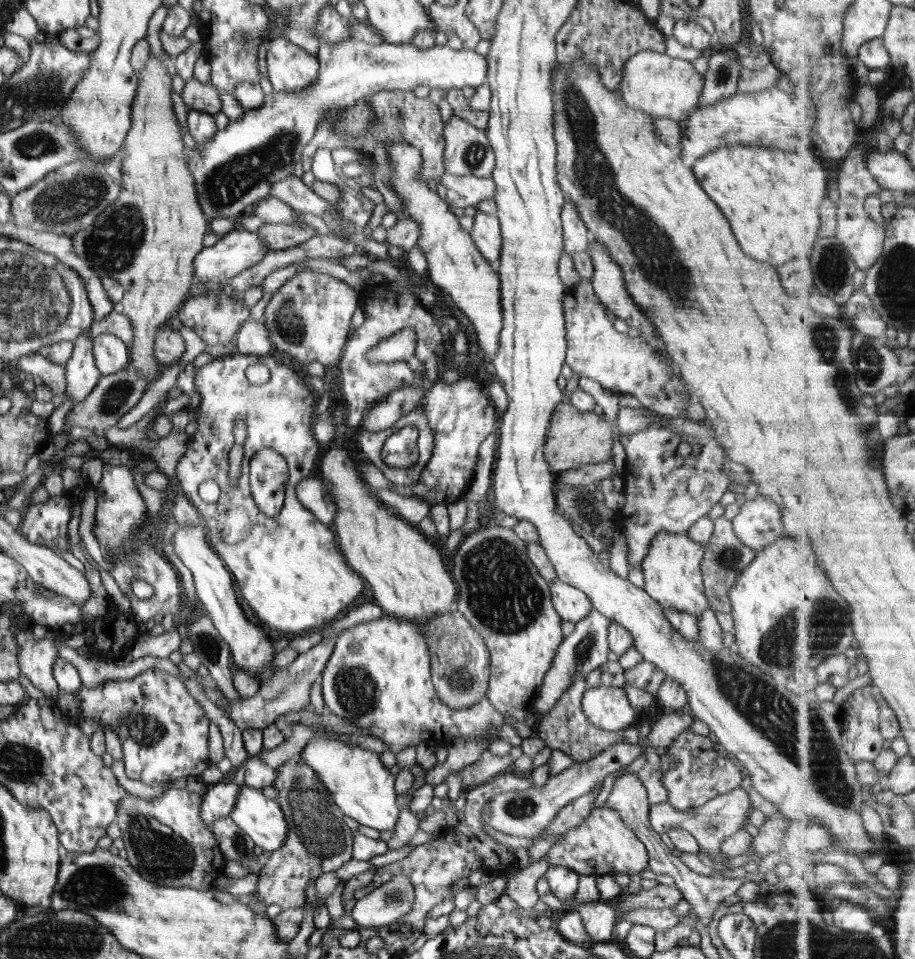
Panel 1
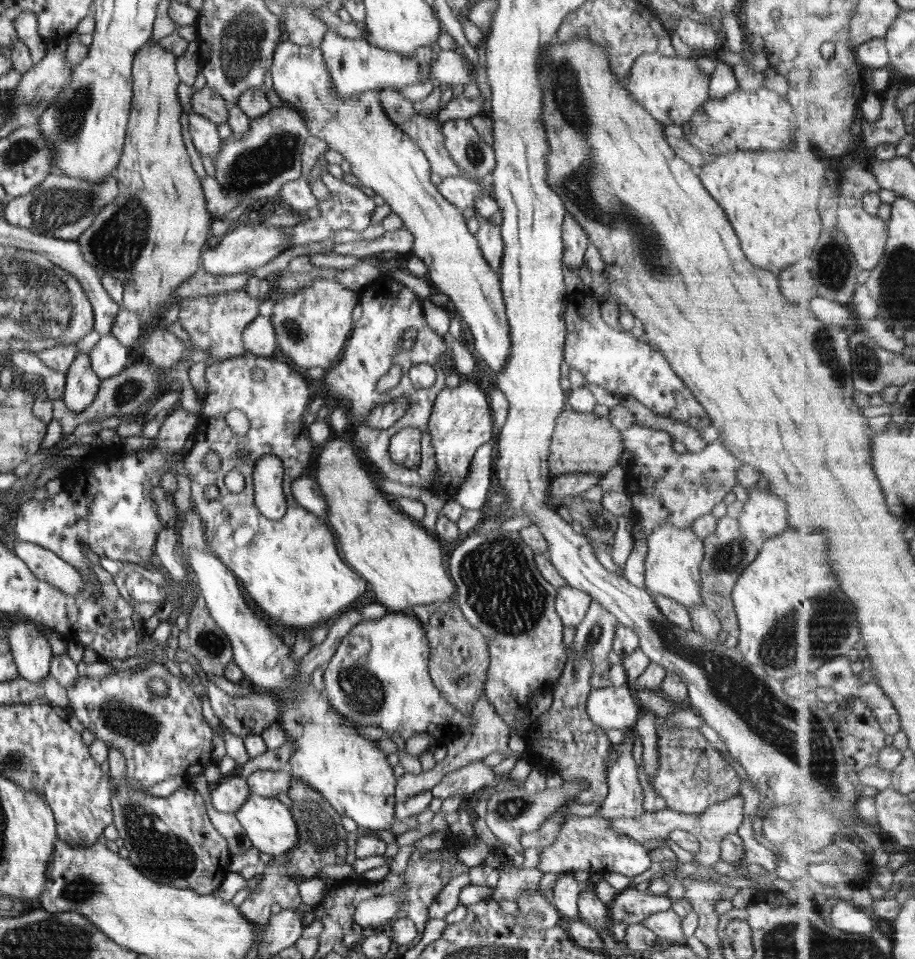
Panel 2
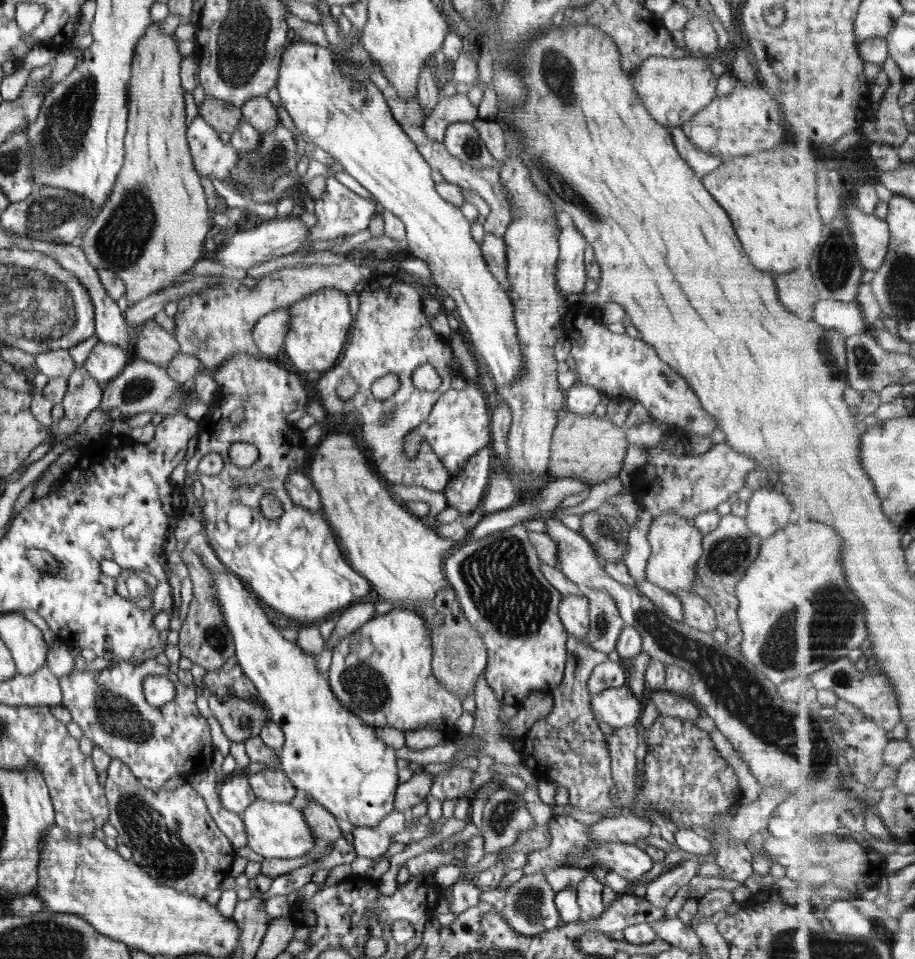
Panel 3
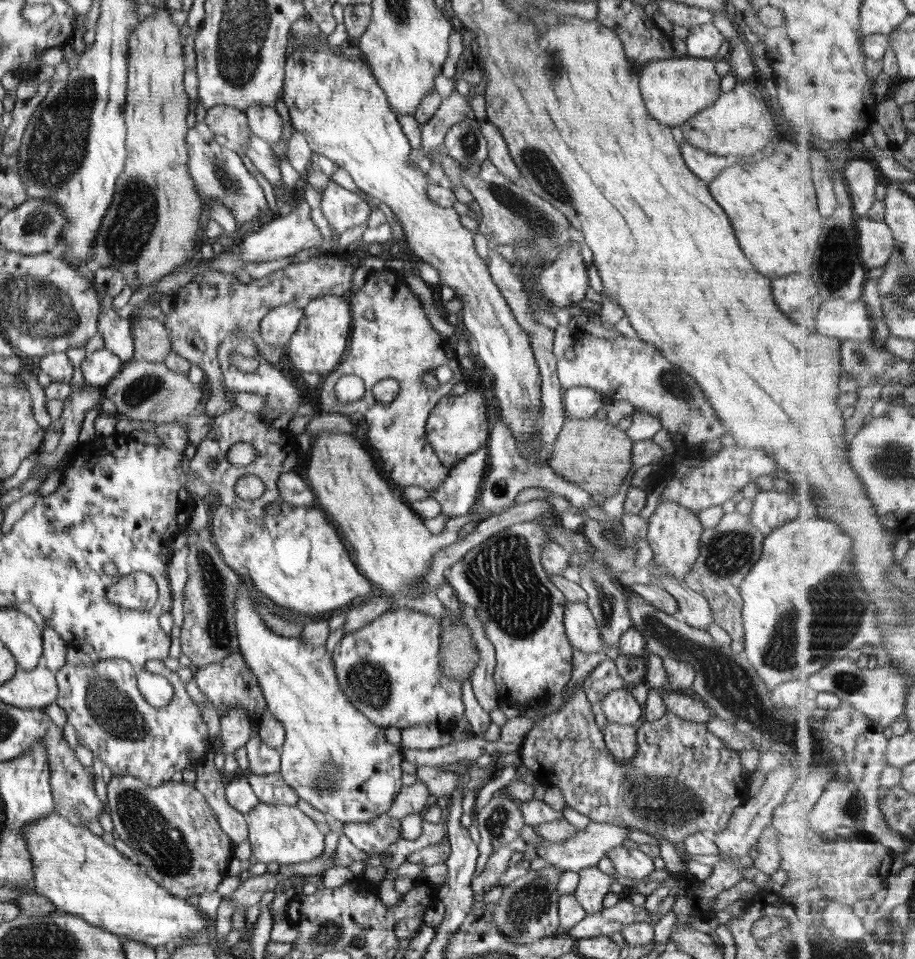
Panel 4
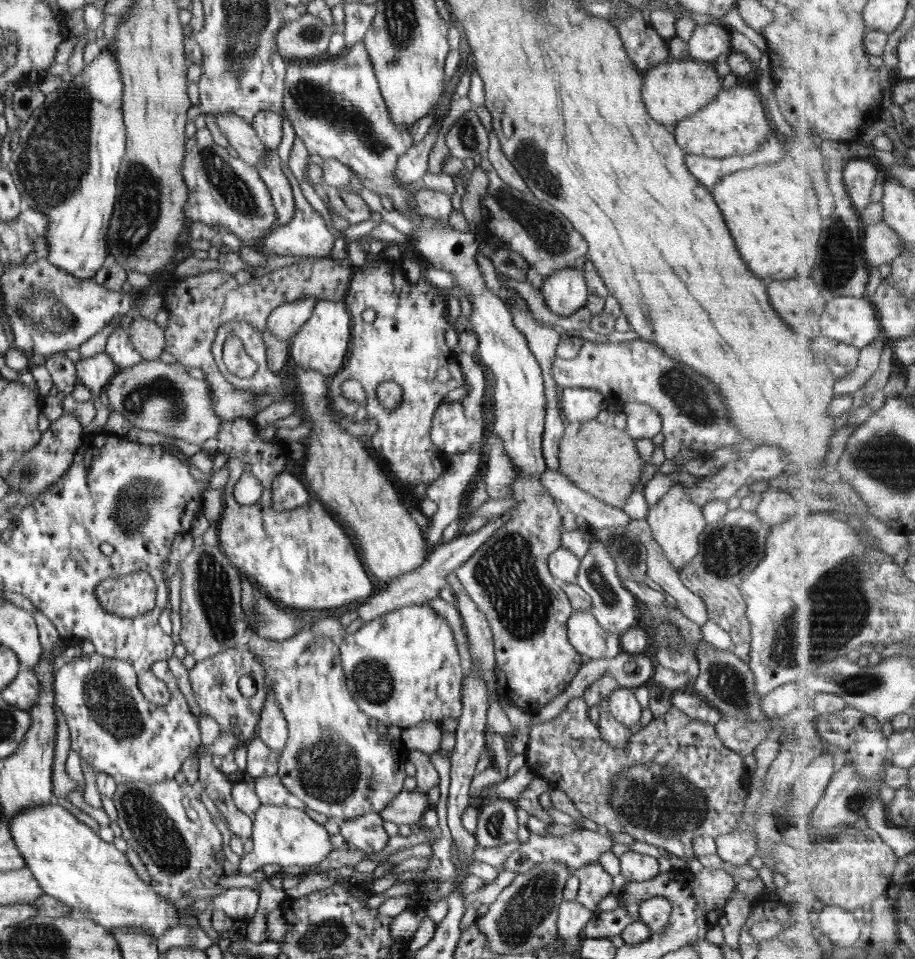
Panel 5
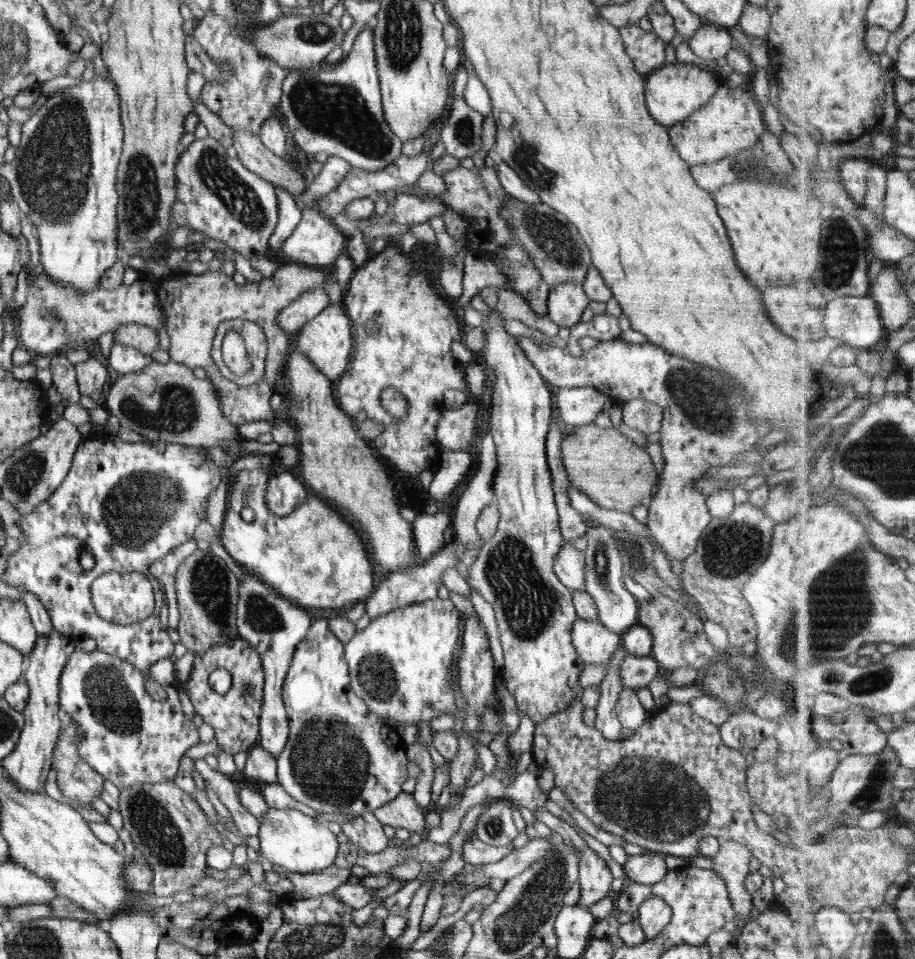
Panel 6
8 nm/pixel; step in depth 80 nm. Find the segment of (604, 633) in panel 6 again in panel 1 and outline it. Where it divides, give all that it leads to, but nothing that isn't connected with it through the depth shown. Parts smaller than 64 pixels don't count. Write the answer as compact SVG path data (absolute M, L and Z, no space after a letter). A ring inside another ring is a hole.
M558 578L549 582L549 587L552 605L562 621L577 623L593 610L592 602L584 592L561 582Z

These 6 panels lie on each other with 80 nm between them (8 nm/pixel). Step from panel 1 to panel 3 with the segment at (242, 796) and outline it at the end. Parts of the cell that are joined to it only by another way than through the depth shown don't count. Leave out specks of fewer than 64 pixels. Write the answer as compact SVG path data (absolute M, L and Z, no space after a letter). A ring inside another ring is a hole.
M256 798L244 810L241 818L244 820L247 832L247 845L265 859L300 858L300 856L307 855L307 852L315 845L315 834L309 829L302 811L292 808L290 803Z

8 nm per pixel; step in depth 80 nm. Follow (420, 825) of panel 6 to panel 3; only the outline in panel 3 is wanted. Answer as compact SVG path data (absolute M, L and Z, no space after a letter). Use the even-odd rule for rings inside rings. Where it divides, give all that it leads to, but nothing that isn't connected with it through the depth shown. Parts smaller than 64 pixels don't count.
M432 773L413 774L410 780L399 782L395 794L394 811L410 813L415 804L424 802L434 780Z

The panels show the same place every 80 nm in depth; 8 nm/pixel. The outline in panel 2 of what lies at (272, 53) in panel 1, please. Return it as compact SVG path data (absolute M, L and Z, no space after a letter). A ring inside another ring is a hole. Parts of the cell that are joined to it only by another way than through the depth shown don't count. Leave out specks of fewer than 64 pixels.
M288 40L280 41L276 46L270 76L274 83L273 90L278 93L278 97L284 104L294 107L294 110L300 112L300 116L304 118L310 137L316 136L326 141L330 149L341 152L359 183L371 188L376 195L382 197L390 206L391 212L403 220L403 224L414 235L410 254L424 261L427 266L426 276L431 280L433 289L448 295L454 302L456 315L460 320L464 319L470 328L476 352L498 374L507 361L510 346L510 327L499 274L492 270L483 257L475 235L466 227L466 219L462 216L462 211L445 200L437 190L437 186L430 181L431 164L425 154L384 113L384 108L380 105L380 92L369 91L364 93L364 96L356 95L350 99L338 97L320 48L300 47Z

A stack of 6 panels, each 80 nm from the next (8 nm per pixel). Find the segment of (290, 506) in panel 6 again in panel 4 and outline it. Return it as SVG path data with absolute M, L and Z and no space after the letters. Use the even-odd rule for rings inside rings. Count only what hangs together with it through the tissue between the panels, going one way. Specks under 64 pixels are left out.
M290 471L280 475L278 479L280 496L276 504L283 502L293 504L297 507L317 507L317 498L311 486L302 476L295 471Z

